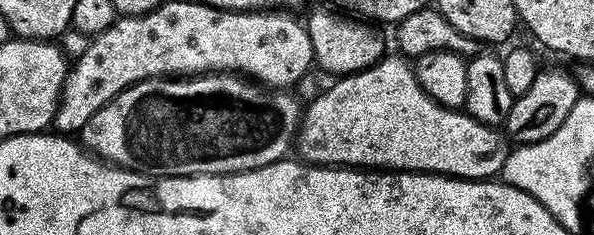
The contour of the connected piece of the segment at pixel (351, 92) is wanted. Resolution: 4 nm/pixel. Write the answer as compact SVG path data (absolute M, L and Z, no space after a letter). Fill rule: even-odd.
M384 56L375 65L369 66L359 73L340 76L335 81L336 85L331 85L320 97L315 97L311 101L311 106L304 108L299 122L297 134L297 153L304 162L313 165L330 165L332 167L358 167L368 171L402 171L404 173L439 173L442 177L464 177L467 181L485 181L495 179L502 174L505 167L505 159L509 152L509 141L506 136L496 126L486 125L477 119L473 119L466 111L457 109L447 109L443 105L437 104L432 97L424 93L423 88L417 83L415 70L402 56Z

